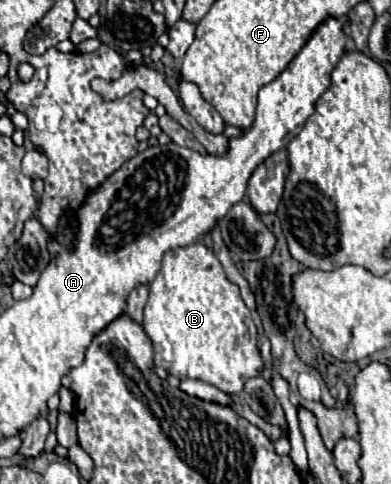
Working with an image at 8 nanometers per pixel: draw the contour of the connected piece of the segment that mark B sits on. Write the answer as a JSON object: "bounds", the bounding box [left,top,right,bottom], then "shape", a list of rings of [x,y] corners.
{"bounds":[142,244,264,394],"shape":[[[204,244],[174,248],[164,254],[162,270],[150,286],[142,328],[152,340],[154,364],[166,368],[168,374],[180,380],[198,378],[220,388],[222,392],[240,394],[248,378],[262,376],[264,372],[264,362],[256,342],[256,326],[252,322],[250,310],[246,308],[238,286],[226,278],[226,272],[216,254]]]}

